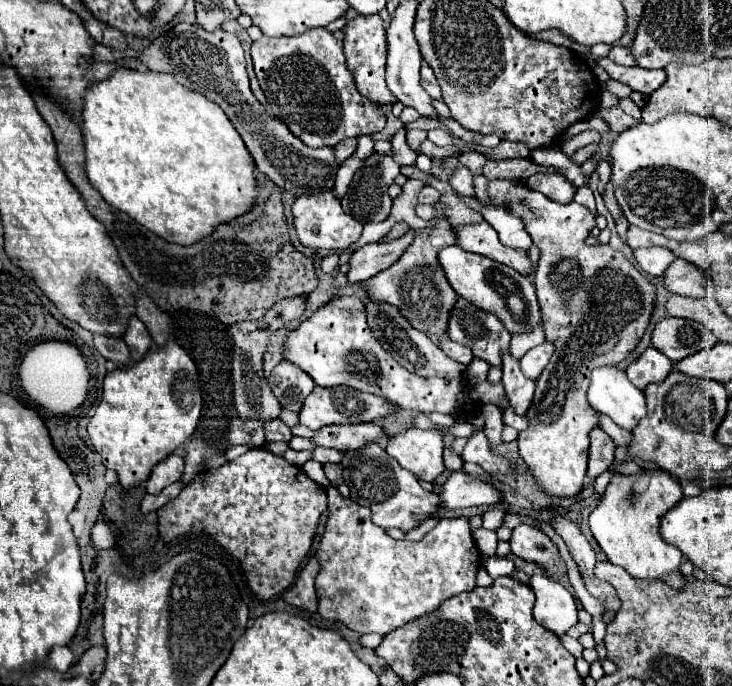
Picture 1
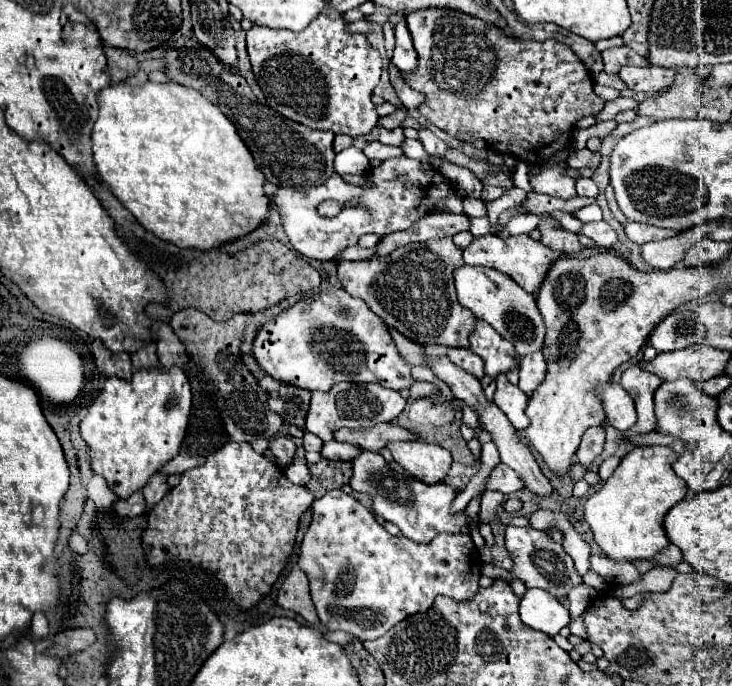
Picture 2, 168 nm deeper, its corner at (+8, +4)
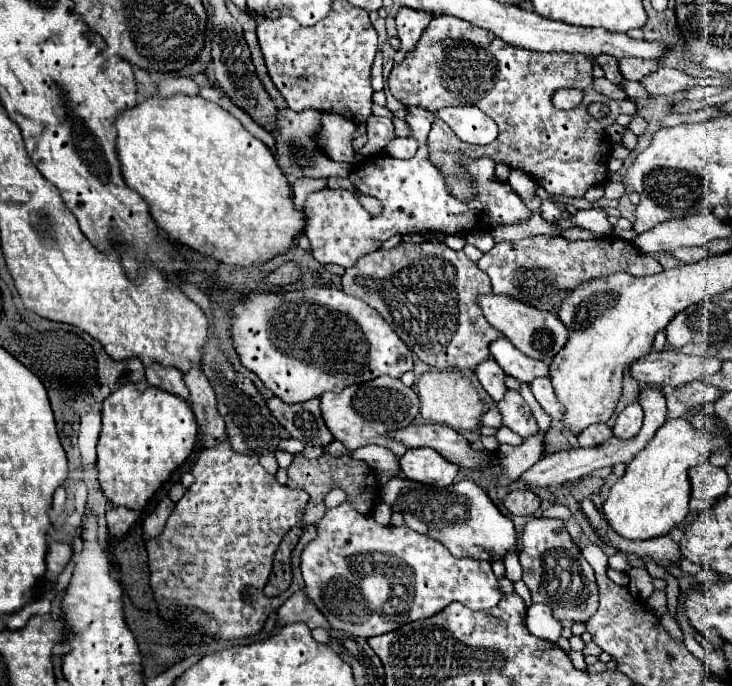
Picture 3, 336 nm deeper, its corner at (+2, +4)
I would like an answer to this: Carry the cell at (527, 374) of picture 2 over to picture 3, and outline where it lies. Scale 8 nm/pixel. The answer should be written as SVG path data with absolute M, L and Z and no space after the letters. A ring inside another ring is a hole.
M537 377L535 381L531 381L531 391L533 391L537 403L549 413L551 419L563 417L563 407L559 405L559 401L553 393L553 385L551 385L549 377Z

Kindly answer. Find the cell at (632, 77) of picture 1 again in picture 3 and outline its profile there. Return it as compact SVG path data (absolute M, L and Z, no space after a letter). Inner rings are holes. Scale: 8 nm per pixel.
M659 67L659 71L651 73L651 77L643 77L641 85L647 89L649 95L673 95L693 85L711 85L711 79L693 79L683 71Z

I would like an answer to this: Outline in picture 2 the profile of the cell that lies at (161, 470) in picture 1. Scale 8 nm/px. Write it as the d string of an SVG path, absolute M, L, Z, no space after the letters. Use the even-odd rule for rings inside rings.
M155 473L149 483L145 485L143 489L143 495L145 495L145 501L147 501L147 509L145 509L145 515L149 515L149 511L153 509L153 505L157 505L169 491L169 485L167 485L167 477L161 475L161 473Z

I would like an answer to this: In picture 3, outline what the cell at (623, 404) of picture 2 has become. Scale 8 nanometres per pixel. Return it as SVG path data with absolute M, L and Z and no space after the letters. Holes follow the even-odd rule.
M635 401L635 403L629 403L617 417L615 421L615 427L613 427L613 433L615 437L621 437L621 439L631 439L639 433L643 423L643 409L641 405Z

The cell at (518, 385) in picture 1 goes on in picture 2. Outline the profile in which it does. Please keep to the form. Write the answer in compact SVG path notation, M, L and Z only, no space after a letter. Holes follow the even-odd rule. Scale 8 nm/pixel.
M503 373L497 377L497 391L493 395L493 403L509 417L515 429L525 429L529 425L529 419L525 415L527 397L517 385L511 385Z

